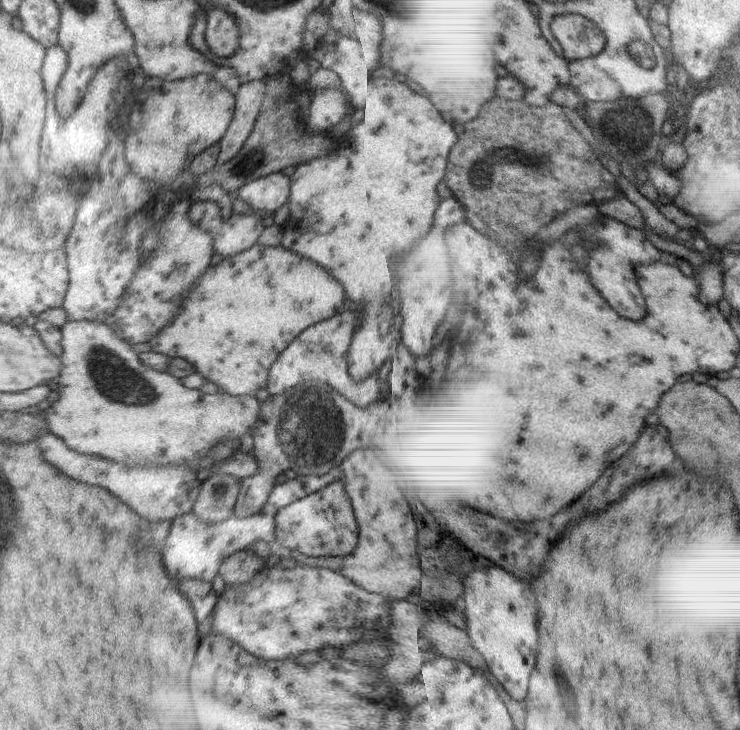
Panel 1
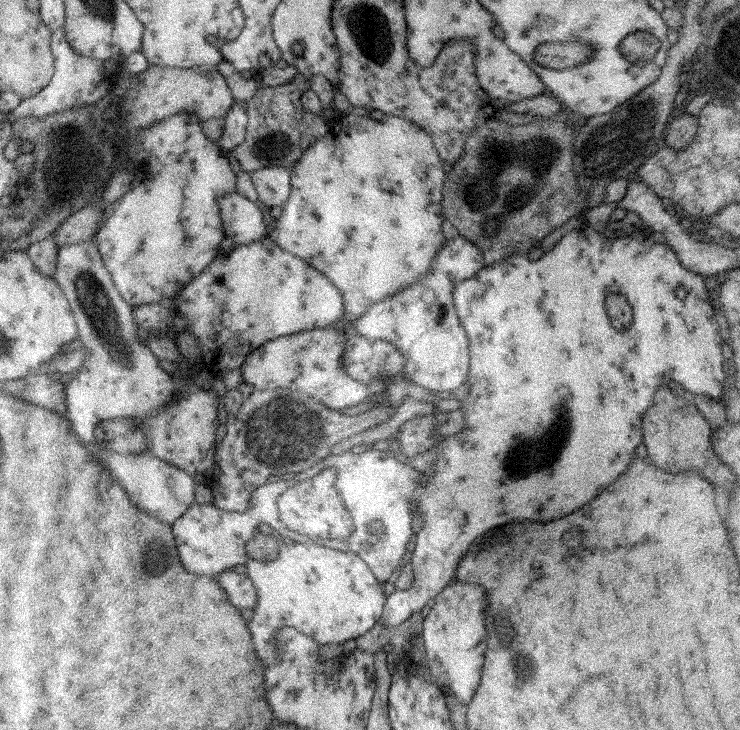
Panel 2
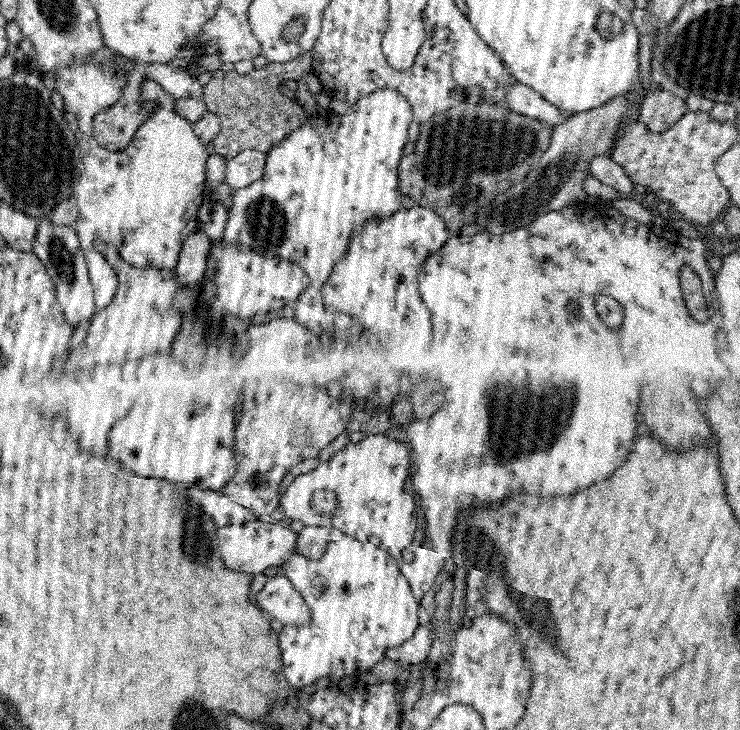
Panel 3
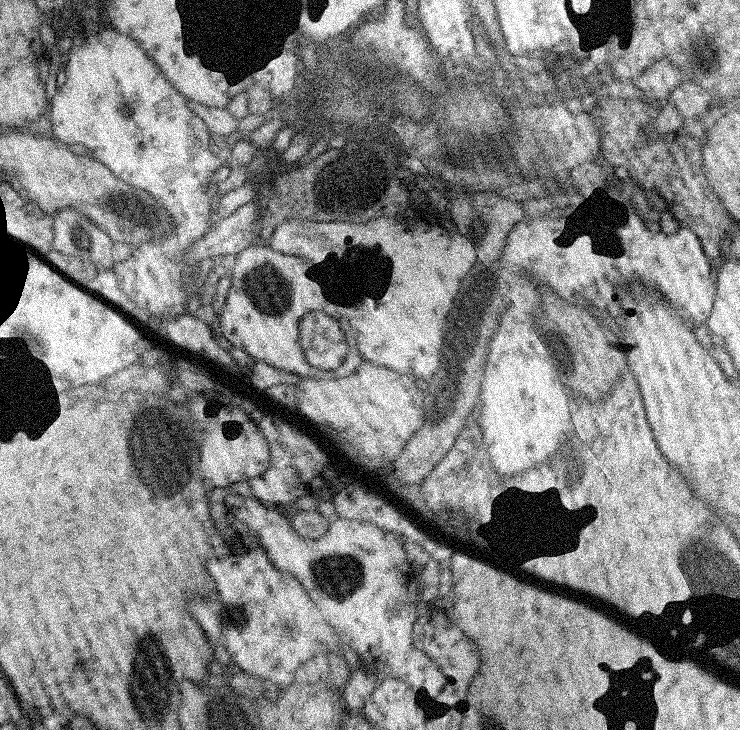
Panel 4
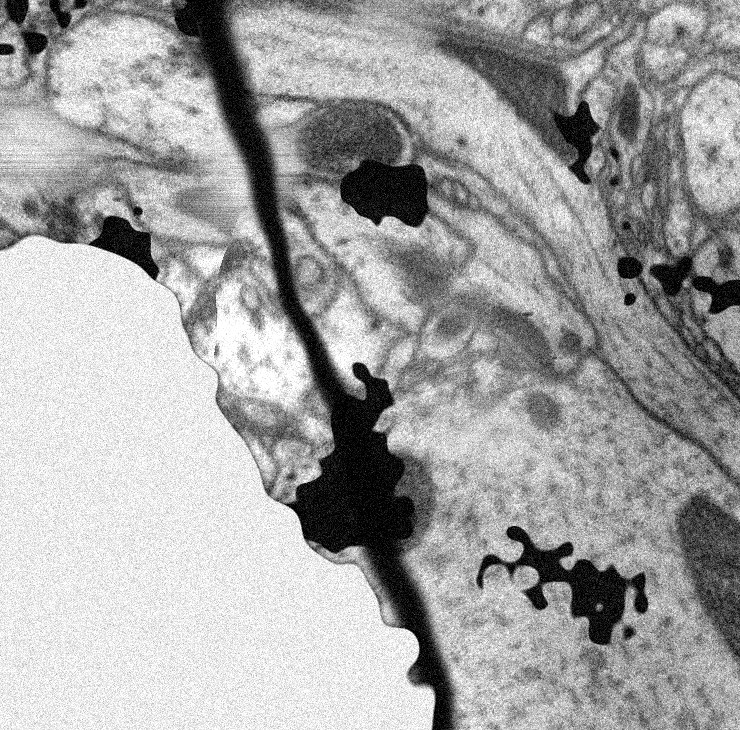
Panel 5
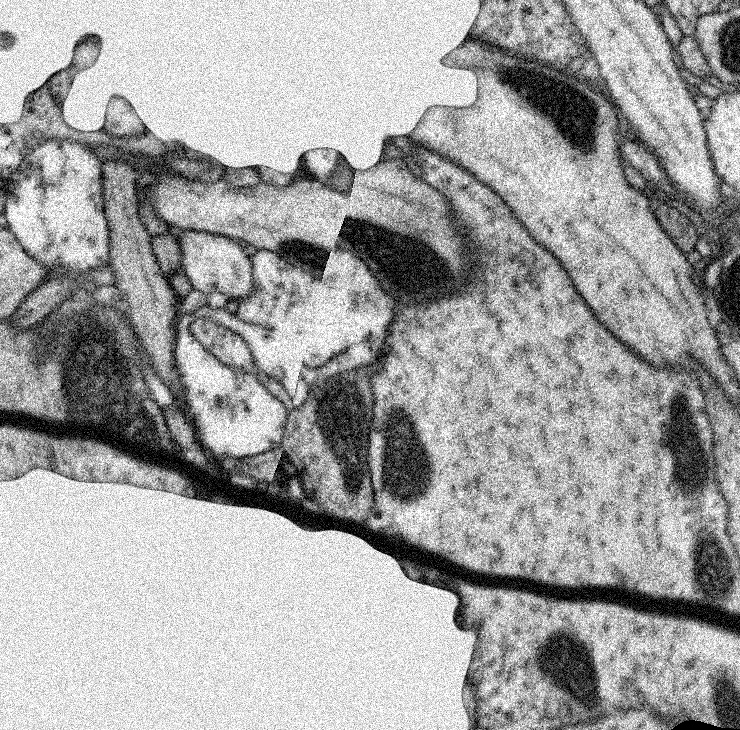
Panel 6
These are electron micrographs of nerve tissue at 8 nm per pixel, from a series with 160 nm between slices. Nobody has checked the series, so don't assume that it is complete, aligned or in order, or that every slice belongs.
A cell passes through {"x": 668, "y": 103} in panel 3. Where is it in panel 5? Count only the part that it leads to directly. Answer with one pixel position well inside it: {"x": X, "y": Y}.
{"x": 681, "y": 25}

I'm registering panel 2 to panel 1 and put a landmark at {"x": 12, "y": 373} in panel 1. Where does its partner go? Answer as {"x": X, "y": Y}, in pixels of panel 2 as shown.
{"x": 10, "y": 332}

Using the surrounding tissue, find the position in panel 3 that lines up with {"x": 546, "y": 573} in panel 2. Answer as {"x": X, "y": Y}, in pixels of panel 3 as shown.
{"x": 559, "y": 566}

